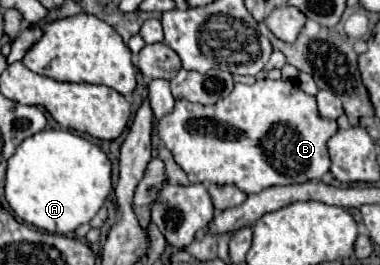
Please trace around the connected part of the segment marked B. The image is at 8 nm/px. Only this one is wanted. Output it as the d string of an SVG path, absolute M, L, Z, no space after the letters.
M257 80L255 84L235 84L235 90L213 106L193 104L189 100L175 100L173 112L157 122L157 134L175 162L185 170L189 182L235 184L247 194L257 194L275 184L297 184L321 178L329 172L327 140L337 132L337 122L321 118L315 96L305 94L291 80Z

